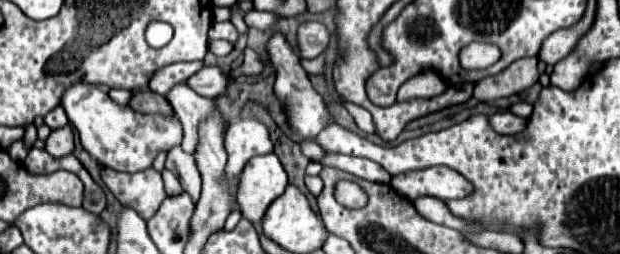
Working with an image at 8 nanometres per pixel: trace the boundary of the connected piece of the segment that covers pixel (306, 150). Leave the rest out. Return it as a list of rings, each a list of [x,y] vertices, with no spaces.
[[[310,140],[302,142],[301,151],[310,161],[319,162],[325,155],[325,151],[315,141]]]

